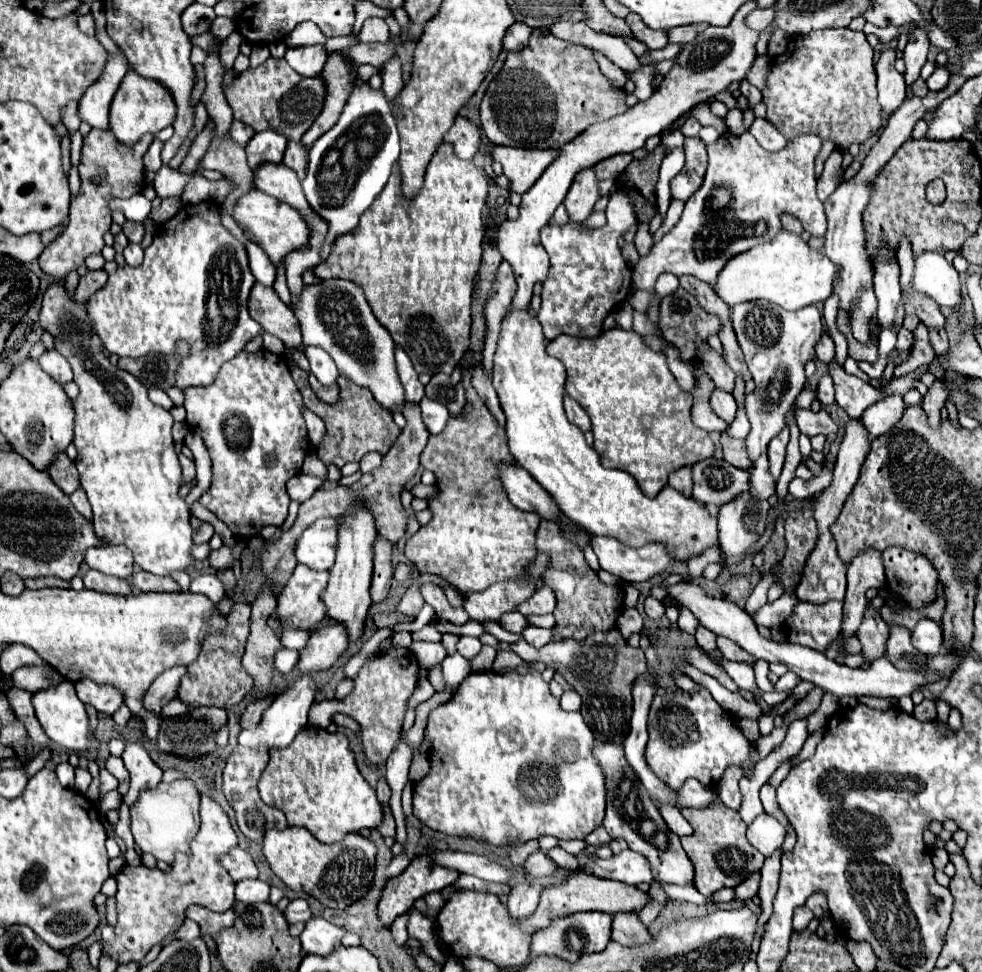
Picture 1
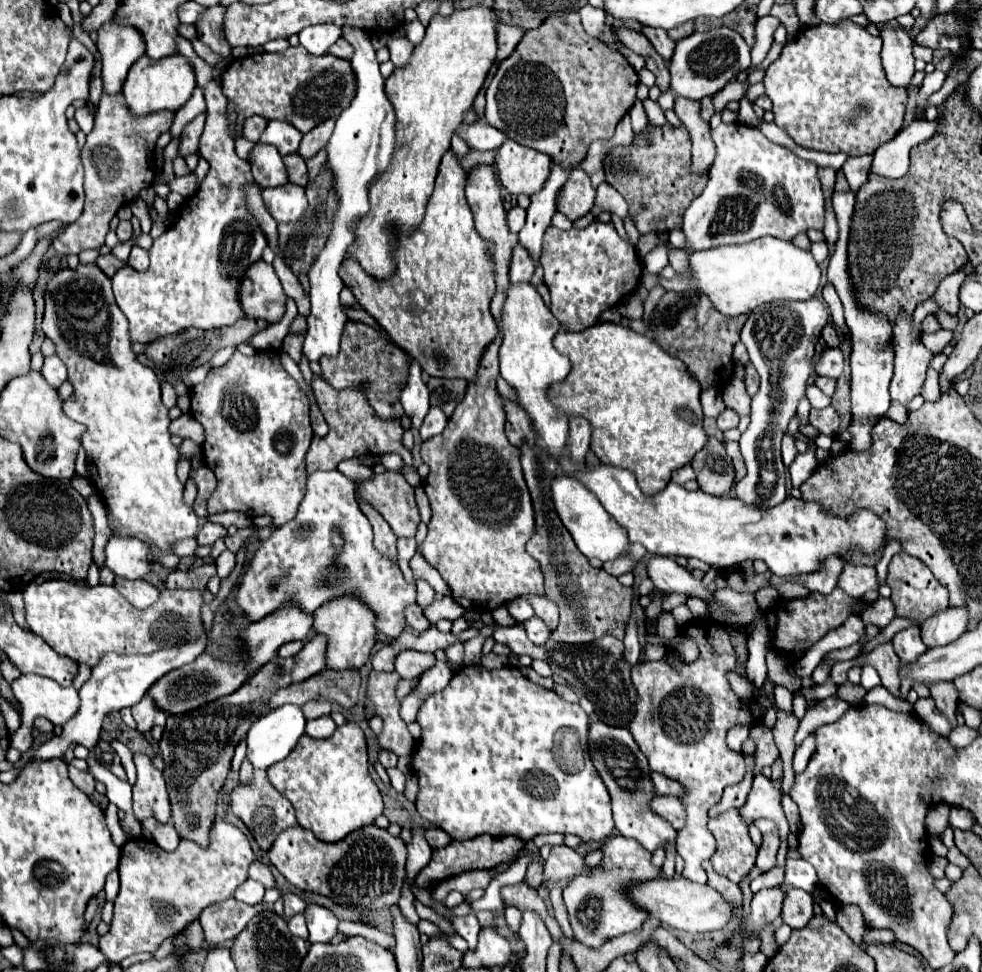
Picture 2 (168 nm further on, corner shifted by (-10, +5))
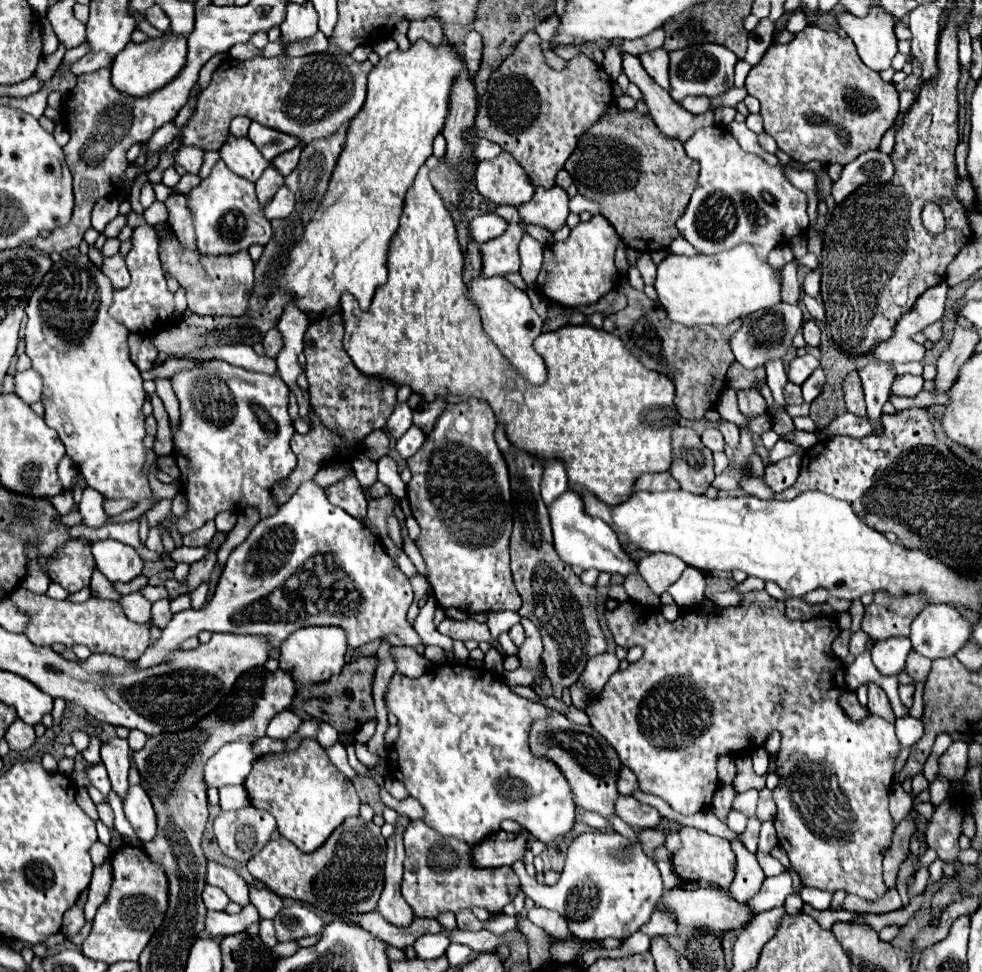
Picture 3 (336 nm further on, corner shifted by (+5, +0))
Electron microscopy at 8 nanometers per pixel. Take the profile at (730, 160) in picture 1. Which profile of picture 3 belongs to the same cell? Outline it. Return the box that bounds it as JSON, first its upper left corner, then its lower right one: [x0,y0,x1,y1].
[677,126,809,256]

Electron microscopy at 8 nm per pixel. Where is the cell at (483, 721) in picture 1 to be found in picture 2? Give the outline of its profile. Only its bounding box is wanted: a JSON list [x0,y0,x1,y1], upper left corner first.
[412,665,614,841]

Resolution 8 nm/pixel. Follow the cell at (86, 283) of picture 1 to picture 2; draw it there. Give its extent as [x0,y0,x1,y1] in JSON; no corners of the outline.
[96,253,124,277]

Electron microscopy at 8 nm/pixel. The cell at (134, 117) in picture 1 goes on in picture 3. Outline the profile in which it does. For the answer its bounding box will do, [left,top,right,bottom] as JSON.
[111,32,187,98]

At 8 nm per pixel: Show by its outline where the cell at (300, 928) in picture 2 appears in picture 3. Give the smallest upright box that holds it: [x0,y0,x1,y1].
[259,920,277,948]

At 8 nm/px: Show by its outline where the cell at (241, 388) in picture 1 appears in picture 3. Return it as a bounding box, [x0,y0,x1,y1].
[171,360,297,534]

